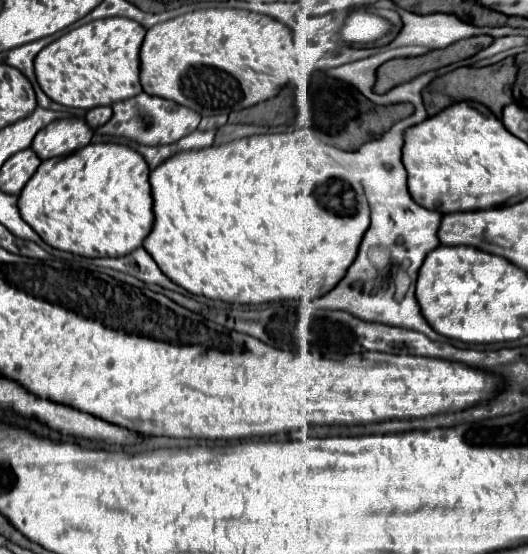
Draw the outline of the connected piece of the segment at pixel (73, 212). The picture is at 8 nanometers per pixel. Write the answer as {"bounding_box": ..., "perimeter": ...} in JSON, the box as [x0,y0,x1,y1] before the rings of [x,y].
{"bounding_box":[18,142,154,258],"perimeter":[[[112,142],[88,144],[70,156],[50,158],[38,166],[38,170],[34,172],[34,176],[18,196],[20,216],[52,248],[86,258],[122,256],[142,246],[144,238],[152,230],[154,214],[152,214],[148,174],[150,174],[148,164],[130,146],[112,144]]]}

